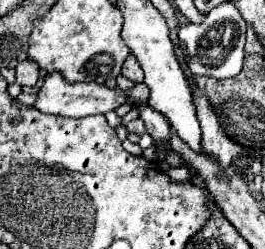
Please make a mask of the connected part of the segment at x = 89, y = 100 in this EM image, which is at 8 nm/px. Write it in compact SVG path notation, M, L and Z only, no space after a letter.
M47 73L45 83L37 93L35 109L41 113L53 113L53 115L63 115L63 117L87 117L87 115L97 115L97 113L107 113L117 109L121 103L145 103L149 99L149 91L145 83L135 85L131 91L121 91L121 89L109 89L107 85L99 83L67 83L63 75L59 73Z

